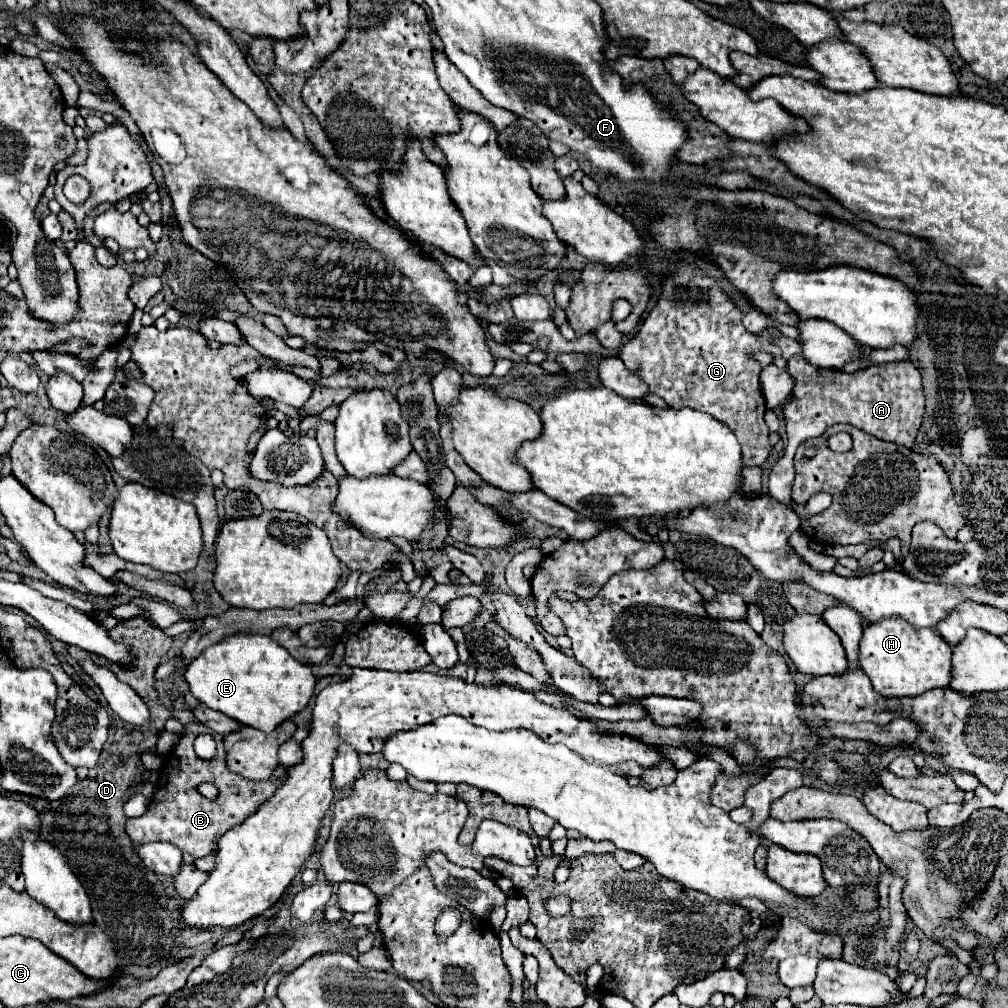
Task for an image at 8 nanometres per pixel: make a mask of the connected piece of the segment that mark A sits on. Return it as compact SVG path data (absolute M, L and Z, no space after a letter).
M795 354L787 362L787 372L795 378L795 388L789 402L783 404L787 430L785 454L769 474L767 488L775 500L785 504L791 502L791 482L795 478L793 452L797 450L797 446L807 438L821 436L829 426L837 422L847 422L871 434L873 438L913 448L923 420L925 394L921 386L921 374L909 360L887 362L859 370L855 374L845 374L829 368L815 368L807 364L799 354Z

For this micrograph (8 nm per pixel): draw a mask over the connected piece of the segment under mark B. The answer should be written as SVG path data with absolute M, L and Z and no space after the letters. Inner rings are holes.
M191 722L185 726L185 734L181 736L179 744L165 756L155 796L151 798L147 812L141 818L127 818L127 834L133 842L169 842L175 844L181 852L191 854L193 858L203 858L215 852L215 842L223 832L231 826L241 824L247 814L253 812L261 802L268 800L268 790L280 786L280 778L275 782L263 780L243 780L243 776L231 772L227 768L227 754L223 750L223 736L205 728L199 722ZM197 734L211 734L217 742L217 754L211 760L201 760L193 750L193 740ZM213 780L219 788L219 796L215 800L207 800L197 792L199 782Z

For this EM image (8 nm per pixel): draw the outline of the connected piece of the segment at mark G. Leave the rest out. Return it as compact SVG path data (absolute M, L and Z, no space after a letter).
M679 264L677 272L665 278L657 306L641 324L639 334L621 348L619 358L631 372L643 378L651 394L661 396L671 408L693 408L727 424L741 444L743 466L761 466L771 452L769 430L763 420L767 406L759 386L761 366L747 356L747 350L759 350L761 346L757 336L745 330L741 318L743 312L717 288L713 278L699 276L689 264Z

